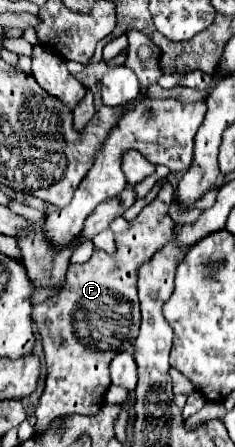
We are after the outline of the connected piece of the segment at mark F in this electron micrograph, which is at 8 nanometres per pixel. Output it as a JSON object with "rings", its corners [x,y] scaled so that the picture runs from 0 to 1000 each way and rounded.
{"rings":[[[698,409],[672,436],[587,477],[579,490],[553,494],[553,512],[536,521],[494,526],[494,562],[451,566],[426,557],[400,557],[400,570],[383,584],[349,593],[298,593],[289,597],[289,638],[272,633],[272,647],[196,669],[187,678],[153,682],[136,691],[136,714],[153,718],[162,749],[179,758],[187,803],[196,803],[196,866],[170,888],[170,902],[153,911],[153,942],[213,942],[272,928],[391,928],[409,915],[426,915],[443,897],[443,879],[468,866],[468,834],[460,817],[494,790],[553,785],[562,763],[579,758],[579,745],[596,736],[596,678],[587,678],[587,651],[579,651],[579,611],[587,597],[647,579],[647,570],[689,557],[740,517],[740,494],[715,485],[715,463],[740,450],[740,423],[723,409]]]}

